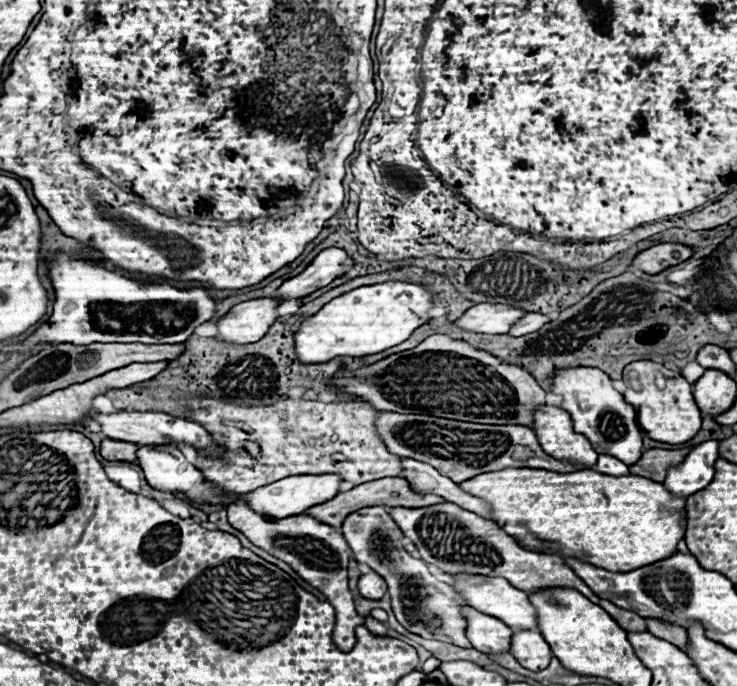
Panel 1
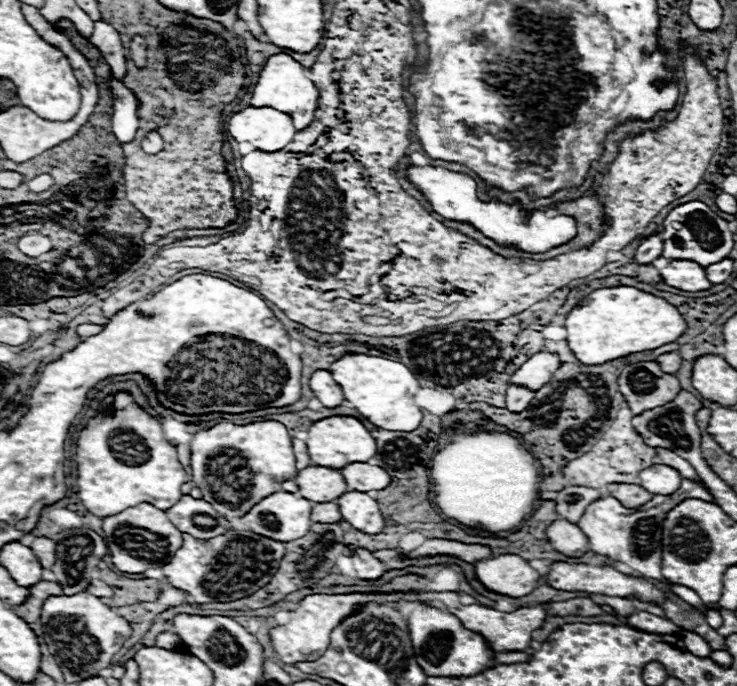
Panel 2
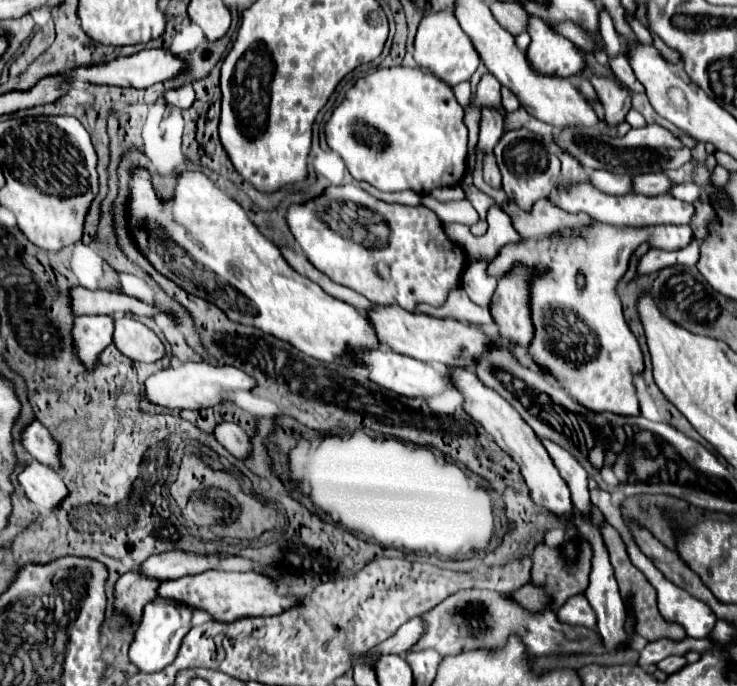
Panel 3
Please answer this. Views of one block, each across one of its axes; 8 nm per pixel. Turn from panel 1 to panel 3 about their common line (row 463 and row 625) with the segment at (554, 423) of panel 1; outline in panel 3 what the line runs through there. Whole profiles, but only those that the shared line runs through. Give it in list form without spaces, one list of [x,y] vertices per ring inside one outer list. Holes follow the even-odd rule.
[[[584,592],[570,596],[562,608],[556,612],[558,620],[564,620],[564,624],[580,624],[584,628],[594,628],[596,632],[596,616],[592,612],[592,606],[588,604],[588,598]]]

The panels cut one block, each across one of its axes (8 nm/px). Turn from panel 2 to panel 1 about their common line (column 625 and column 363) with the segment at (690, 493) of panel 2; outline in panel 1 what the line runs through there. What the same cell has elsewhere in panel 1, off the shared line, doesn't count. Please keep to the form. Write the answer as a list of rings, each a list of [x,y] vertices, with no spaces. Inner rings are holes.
[[[366,506],[356,512],[350,512],[344,518],[342,532],[354,552],[354,558],[360,564],[368,564],[388,582],[392,610],[406,630],[420,634],[422,638],[442,640],[460,648],[472,648],[466,640],[466,620],[460,614],[464,600],[454,592],[450,584],[444,584],[438,578],[434,578],[422,560],[412,558],[402,548],[404,536],[384,506]]]

